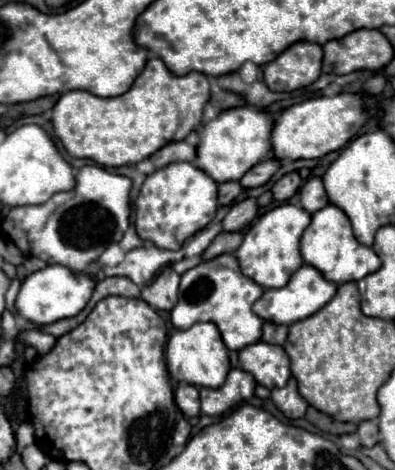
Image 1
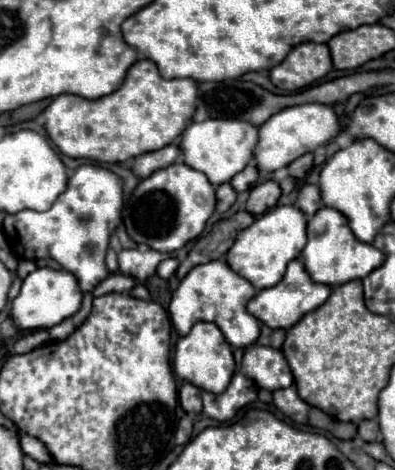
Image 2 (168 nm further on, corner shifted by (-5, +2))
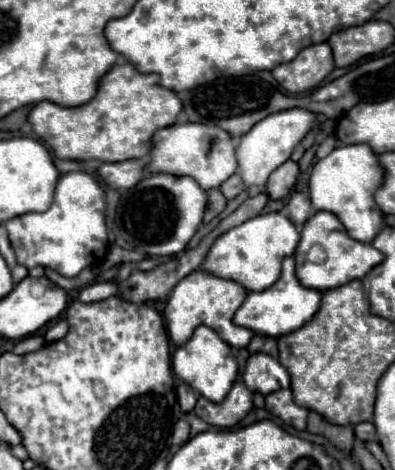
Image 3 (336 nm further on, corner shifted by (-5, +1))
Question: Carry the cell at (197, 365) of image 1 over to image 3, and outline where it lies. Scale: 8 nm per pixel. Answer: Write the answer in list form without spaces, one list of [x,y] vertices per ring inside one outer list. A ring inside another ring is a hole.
[[[197,326],[191,340],[185,346],[177,348],[177,352],[173,354],[173,372],[179,380],[183,380],[191,388],[195,388],[195,392],[199,392],[201,396],[205,396],[207,400],[213,400],[213,402],[221,402],[239,376],[237,360],[231,354],[231,346],[225,344],[217,336],[217,332],[207,326]]]

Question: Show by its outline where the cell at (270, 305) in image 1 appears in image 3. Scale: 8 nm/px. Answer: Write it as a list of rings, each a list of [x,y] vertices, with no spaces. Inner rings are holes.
[[[287,256],[283,260],[281,276],[273,286],[269,286],[267,290],[261,290],[261,292],[247,292],[245,302],[241,304],[241,308],[233,316],[233,324],[249,328],[255,334],[279,338],[285,332],[293,332],[293,330],[301,328],[301,324],[307,324],[313,318],[313,314],[317,312],[319,304],[321,304],[321,292],[299,284],[299,280],[295,276],[293,256]]]

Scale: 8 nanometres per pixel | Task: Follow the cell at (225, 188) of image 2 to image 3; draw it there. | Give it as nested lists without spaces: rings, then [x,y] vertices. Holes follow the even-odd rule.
[[[215,188],[215,190],[209,190],[209,192],[207,192],[207,210],[205,210],[203,222],[207,224],[207,222],[211,222],[217,214],[221,214],[223,208],[225,208],[225,204],[227,204],[227,200],[225,200],[225,196],[223,196],[217,188]]]

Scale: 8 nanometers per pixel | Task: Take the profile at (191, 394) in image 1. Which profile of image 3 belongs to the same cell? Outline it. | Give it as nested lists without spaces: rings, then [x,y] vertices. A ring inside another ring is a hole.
[[[179,384],[179,388],[177,388],[177,400],[179,400],[179,406],[181,406],[183,412],[191,412],[195,408],[197,396],[195,396],[195,392],[187,384]]]

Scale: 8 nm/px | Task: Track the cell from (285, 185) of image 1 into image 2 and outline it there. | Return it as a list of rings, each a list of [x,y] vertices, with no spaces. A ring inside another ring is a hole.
[[[305,153],[305,155],[301,155],[299,159],[295,159],[295,161],[287,167],[287,171],[289,171],[289,177],[301,181],[311,167],[313,167],[313,155],[311,155],[311,153]]]

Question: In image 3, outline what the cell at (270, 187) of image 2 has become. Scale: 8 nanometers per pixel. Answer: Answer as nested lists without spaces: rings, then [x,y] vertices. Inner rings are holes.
[[[287,160],[269,176],[265,192],[271,196],[271,200],[283,200],[291,194],[297,176],[299,176],[299,164],[295,160]]]

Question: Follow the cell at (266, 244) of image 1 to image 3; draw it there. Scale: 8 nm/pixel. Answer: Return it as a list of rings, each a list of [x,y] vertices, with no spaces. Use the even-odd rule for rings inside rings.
[[[281,212],[261,214],[217,236],[213,248],[209,248],[205,256],[203,270],[219,278],[233,280],[249,292],[259,292],[277,282],[277,276],[281,274],[281,260],[285,256],[291,256],[297,244],[299,244],[299,232],[285,214]]]

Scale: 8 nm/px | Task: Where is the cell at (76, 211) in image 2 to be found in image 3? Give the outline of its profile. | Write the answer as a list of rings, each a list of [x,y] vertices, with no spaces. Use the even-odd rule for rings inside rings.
[[[63,174],[55,186],[53,204],[43,214],[23,214],[5,222],[17,262],[29,270],[35,266],[57,270],[67,278],[75,278],[83,268],[99,262],[107,254],[105,226],[105,194],[91,174]]]

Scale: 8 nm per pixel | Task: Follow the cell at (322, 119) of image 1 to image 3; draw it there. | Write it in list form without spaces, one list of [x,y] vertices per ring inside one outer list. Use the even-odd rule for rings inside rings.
[[[291,108],[285,112],[269,114],[265,120],[259,120],[247,134],[241,136],[237,144],[237,174],[245,182],[245,186],[265,186],[269,174],[279,168],[285,160],[289,160],[293,148],[301,138],[317,126],[317,118],[313,112],[303,108]]]

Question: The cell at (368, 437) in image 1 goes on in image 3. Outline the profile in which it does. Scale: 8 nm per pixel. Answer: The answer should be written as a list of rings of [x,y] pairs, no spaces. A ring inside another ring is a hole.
[[[361,422],[353,430],[355,430],[355,438],[361,442],[369,442],[375,438],[375,426],[371,422]]]

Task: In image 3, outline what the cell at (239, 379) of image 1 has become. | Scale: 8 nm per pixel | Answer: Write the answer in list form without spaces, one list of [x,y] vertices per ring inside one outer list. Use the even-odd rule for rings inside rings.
[[[239,380],[227,394],[227,398],[219,404],[205,400],[203,396],[197,398],[197,408],[193,410],[201,420],[219,426],[219,428],[231,428],[239,424],[247,412],[253,408],[253,394],[245,388],[245,384]]]

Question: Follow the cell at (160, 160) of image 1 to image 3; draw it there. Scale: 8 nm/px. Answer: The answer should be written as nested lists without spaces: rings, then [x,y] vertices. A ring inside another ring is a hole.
[[[127,160],[117,164],[101,164],[97,172],[109,188],[115,188],[115,190],[133,188],[133,184],[137,184],[145,176],[145,162]]]

